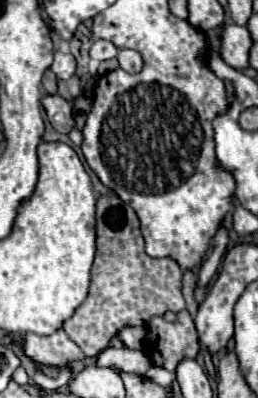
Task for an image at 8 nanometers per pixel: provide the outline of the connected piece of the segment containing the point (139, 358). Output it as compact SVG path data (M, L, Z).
M107 347L105 351L101 351L101 353L97 355L95 365L97 365L97 367L115 365L115 367L127 371L127 373L145 375L145 371L149 369L151 361L149 361L149 357L147 357L143 351L133 351L133 349L127 349L127 347L121 347L121 349Z

